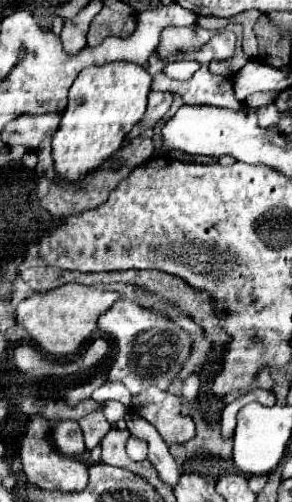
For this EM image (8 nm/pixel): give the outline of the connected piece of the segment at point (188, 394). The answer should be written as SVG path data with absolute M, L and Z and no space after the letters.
M190 376L190 378L186 378L184 388L182 388L182 398L186 400L188 406L194 402L194 398L196 398L196 394L198 394L198 388L200 388L200 380L198 380L198 376Z

